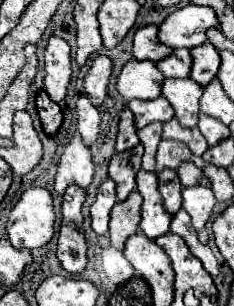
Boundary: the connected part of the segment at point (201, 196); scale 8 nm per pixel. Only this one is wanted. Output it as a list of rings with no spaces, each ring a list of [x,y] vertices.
[[[188,187],[182,191],[182,199],[184,199],[184,209],[188,211],[188,215],[192,217],[192,225],[198,233],[198,239],[202,243],[208,243],[208,231],[206,231],[206,223],[210,219],[212,207],[216,205],[214,193],[210,187]]]

